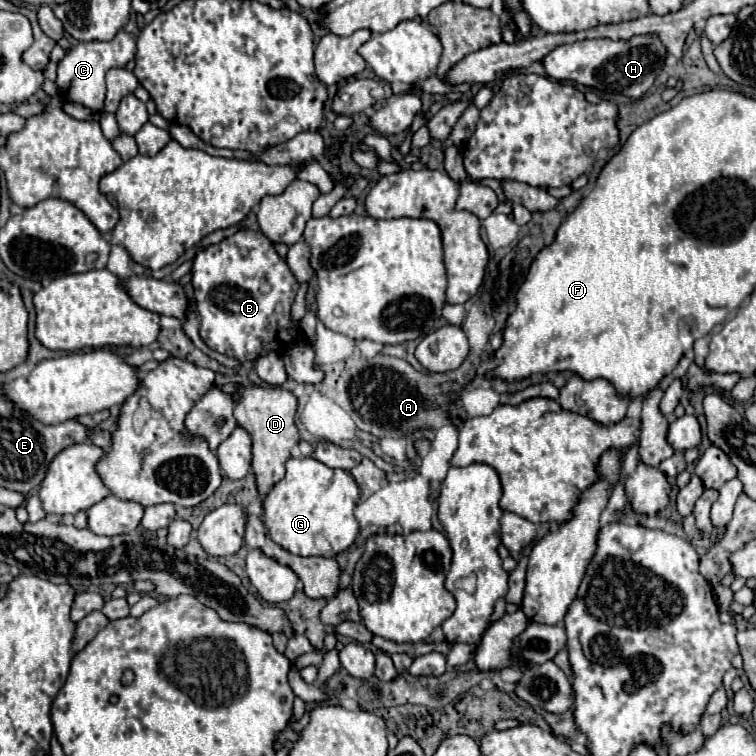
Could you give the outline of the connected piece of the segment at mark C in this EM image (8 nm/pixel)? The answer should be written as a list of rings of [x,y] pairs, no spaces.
[[[120,30],[112,40],[108,42],[80,42],[78,46],[70,48],[66,56],[58,62],[58,90],[60,96],[66,102],[82,104],[90,108],[92,112],[104,110],[104,98],[106,98],[106,72],[110,68],[124,68],[128,60],[132,60],[136,54],[136,36]]]

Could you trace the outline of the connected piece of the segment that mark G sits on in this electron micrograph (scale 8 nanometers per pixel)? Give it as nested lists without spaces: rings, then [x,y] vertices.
[[[314,458],[286,462],[286,476],[264,498],[264,524],[276,544],[296,556],[338,556],[360,534],[354,508],[360,488],[348,470],[328,468]]]

